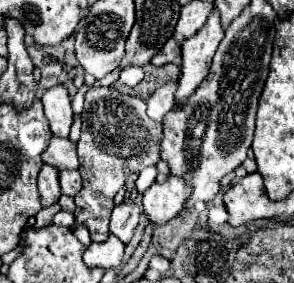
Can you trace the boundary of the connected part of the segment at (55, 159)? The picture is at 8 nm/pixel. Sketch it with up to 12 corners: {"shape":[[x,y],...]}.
{"shape":[[50,138],[44,164],[58,170],[78,168],[76,144]]}

